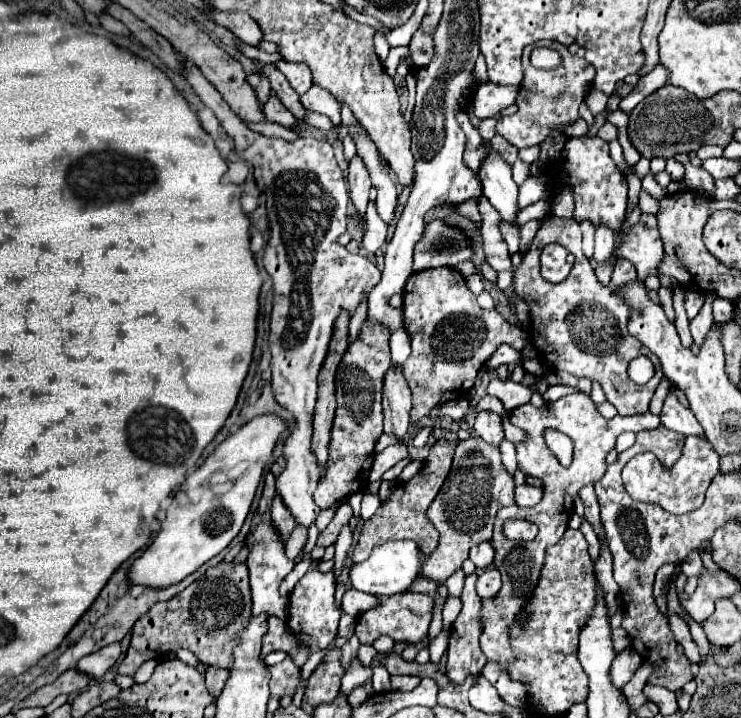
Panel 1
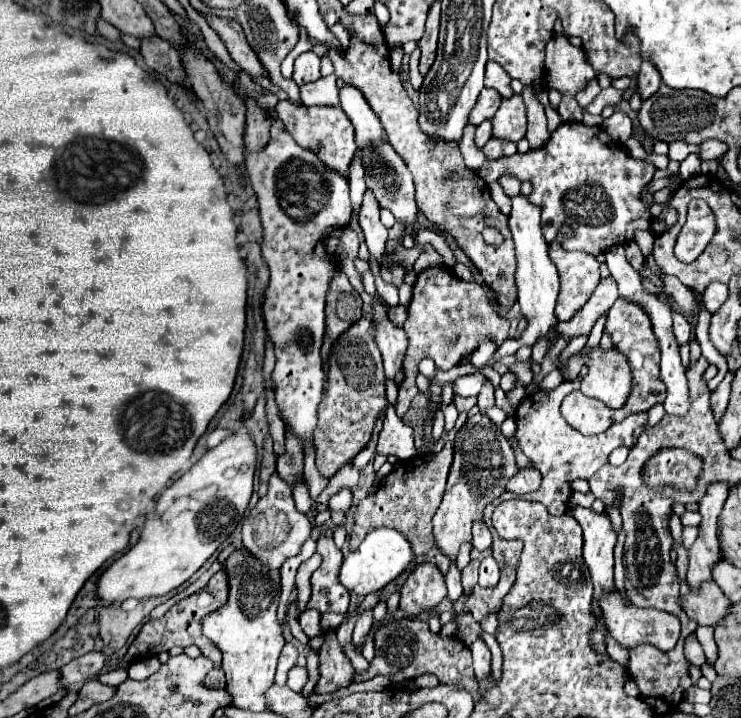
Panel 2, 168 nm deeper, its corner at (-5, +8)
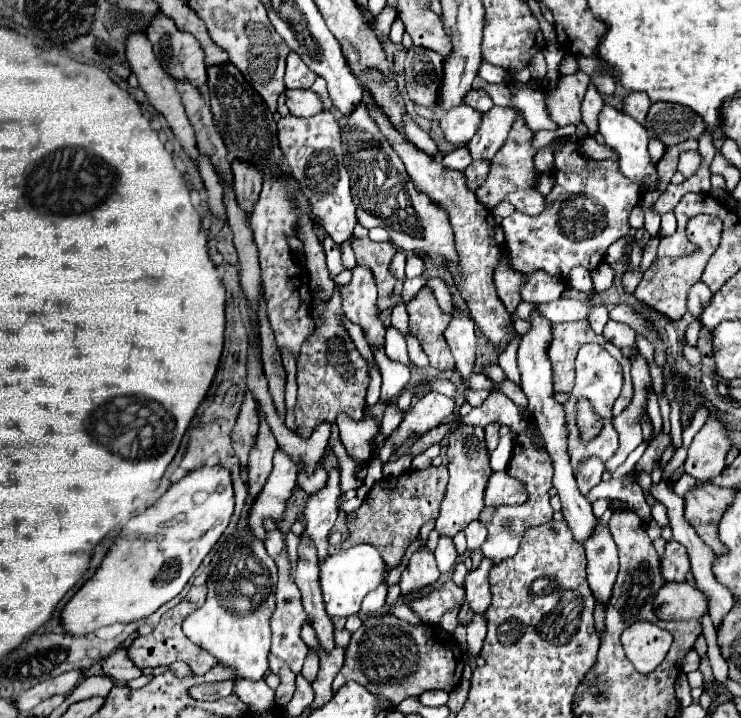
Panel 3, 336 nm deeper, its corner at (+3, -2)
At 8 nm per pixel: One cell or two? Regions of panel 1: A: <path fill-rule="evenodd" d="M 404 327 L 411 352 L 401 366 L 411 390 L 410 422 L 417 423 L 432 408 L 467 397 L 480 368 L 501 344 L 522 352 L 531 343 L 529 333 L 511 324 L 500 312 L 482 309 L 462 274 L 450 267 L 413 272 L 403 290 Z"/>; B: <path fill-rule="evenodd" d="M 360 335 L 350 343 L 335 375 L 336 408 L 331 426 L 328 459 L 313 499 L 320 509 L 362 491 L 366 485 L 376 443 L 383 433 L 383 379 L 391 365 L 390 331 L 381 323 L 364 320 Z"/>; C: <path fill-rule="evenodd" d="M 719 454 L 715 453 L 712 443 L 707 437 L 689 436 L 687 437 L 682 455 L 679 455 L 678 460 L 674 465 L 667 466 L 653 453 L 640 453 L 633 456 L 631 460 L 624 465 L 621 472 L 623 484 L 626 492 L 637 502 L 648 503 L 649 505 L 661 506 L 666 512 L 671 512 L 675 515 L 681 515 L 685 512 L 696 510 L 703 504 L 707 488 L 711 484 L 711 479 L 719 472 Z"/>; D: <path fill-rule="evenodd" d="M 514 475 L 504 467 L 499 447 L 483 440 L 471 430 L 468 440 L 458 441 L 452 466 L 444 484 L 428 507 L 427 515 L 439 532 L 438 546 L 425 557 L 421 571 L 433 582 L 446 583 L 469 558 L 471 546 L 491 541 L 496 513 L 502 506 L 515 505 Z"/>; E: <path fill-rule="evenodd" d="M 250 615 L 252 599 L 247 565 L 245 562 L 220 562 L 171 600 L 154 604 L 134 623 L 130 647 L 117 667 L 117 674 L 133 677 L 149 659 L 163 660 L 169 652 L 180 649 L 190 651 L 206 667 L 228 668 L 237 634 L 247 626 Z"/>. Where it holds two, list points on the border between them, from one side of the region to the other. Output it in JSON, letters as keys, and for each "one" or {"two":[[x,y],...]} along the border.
{"A":"one","B":"one","C":"one","D":"one","E":"one"}

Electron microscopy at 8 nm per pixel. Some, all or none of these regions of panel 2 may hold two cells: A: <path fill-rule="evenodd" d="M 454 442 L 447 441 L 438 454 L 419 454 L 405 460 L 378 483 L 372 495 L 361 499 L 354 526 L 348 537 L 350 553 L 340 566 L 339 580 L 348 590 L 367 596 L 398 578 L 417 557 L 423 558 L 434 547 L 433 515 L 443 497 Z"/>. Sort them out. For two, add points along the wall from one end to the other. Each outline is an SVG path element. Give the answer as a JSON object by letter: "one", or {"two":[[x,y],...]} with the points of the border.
{"A":{"two":[[350,551],[373,528],[388,526],[396,529],[410,543],[412,552],[416,557]]}}

